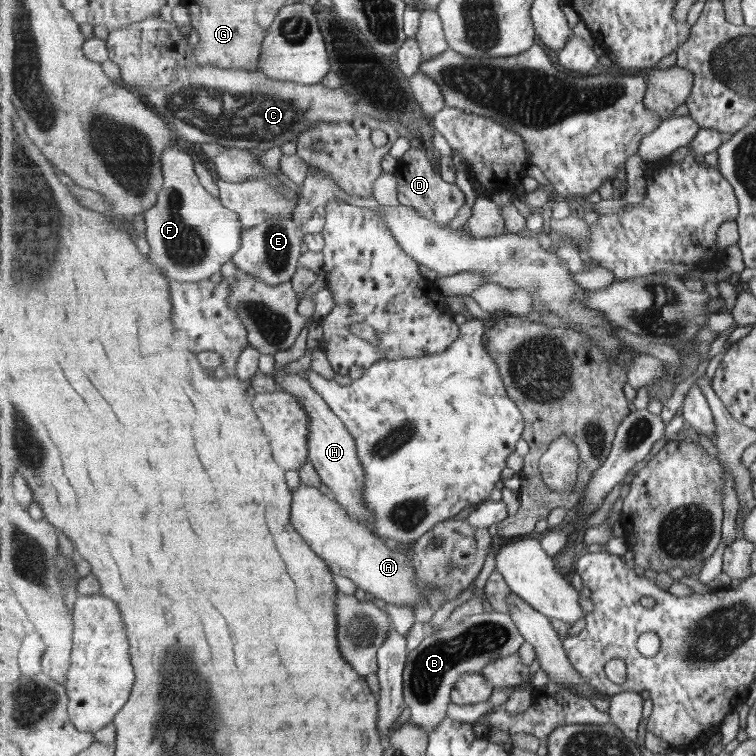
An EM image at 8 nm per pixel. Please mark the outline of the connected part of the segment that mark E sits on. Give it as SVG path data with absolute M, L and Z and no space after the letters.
M270 217L263 224L244 230L241 248L233 257L233 262L239 272L253 275L271 286L289 282L300 264L305 236L307 233L293 218Z

